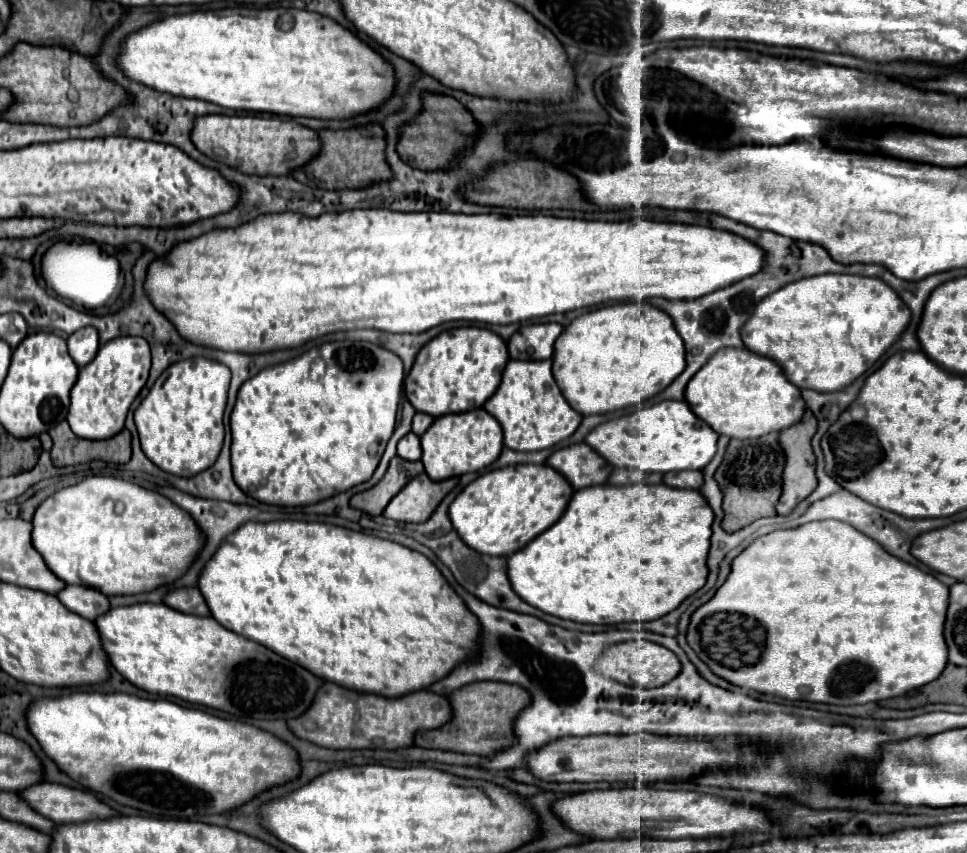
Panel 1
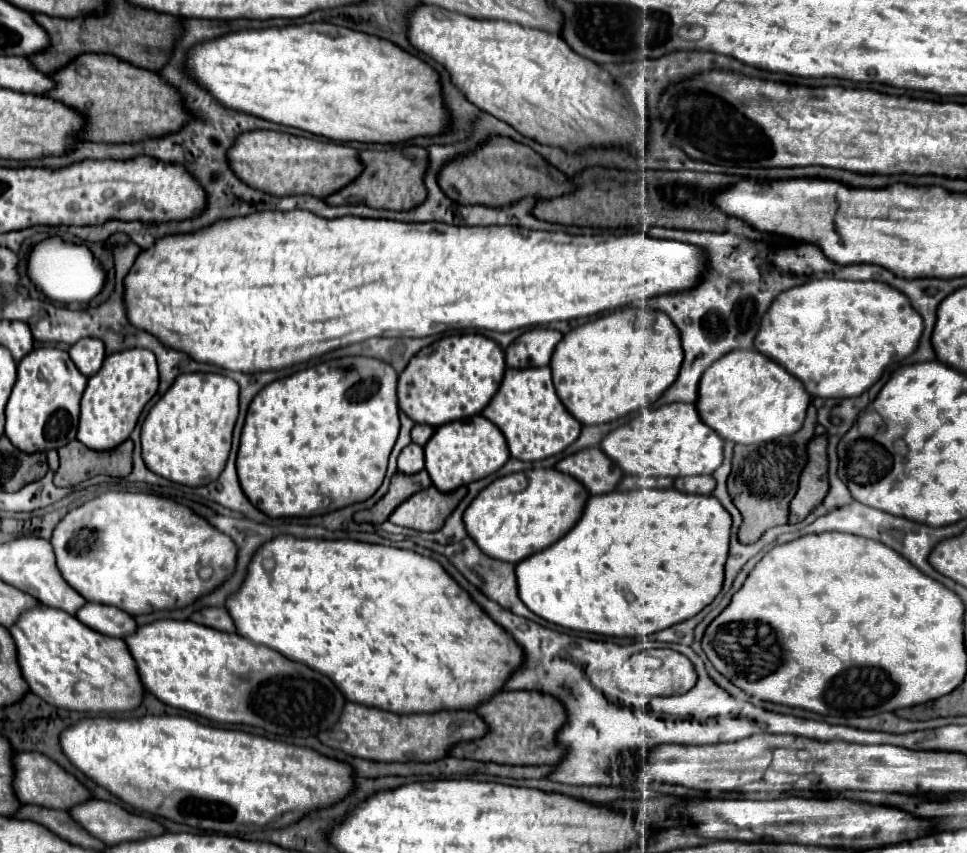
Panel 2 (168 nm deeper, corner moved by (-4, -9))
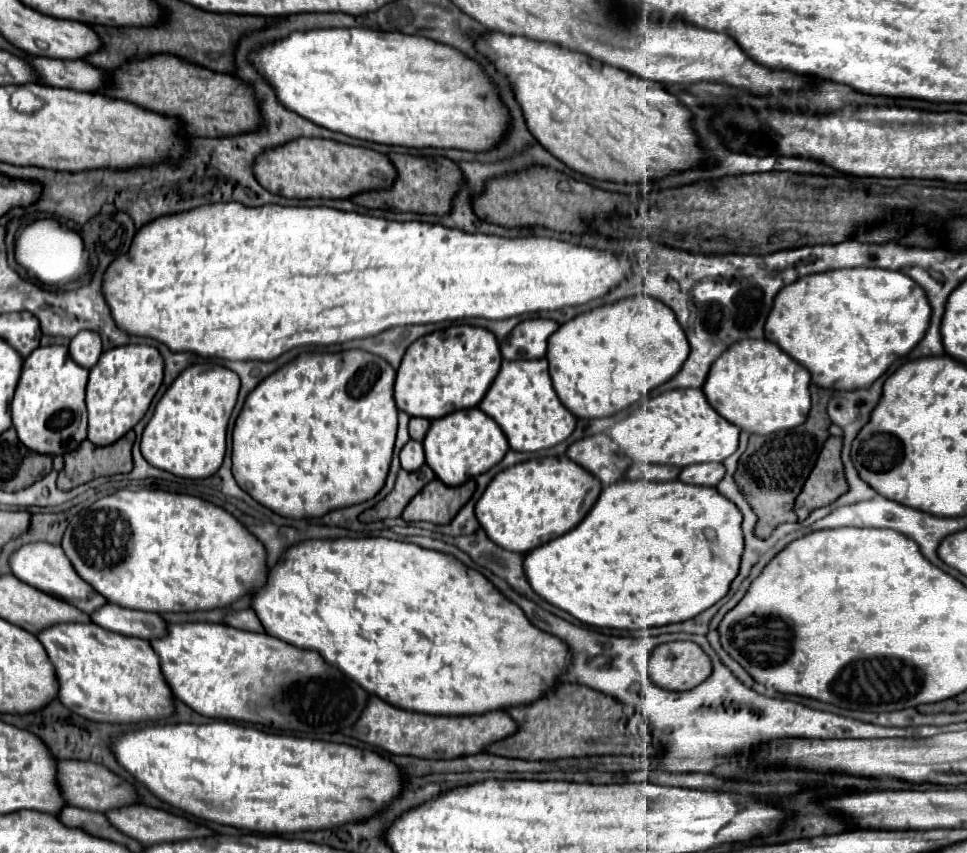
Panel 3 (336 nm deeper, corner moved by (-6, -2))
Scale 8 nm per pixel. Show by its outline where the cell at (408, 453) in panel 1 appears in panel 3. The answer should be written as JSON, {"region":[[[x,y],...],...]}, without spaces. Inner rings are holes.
{"region":[[[410,440],[402,448],[402,452],[400,452],[400,462],[402,462],[402,468],[408,470],[408,472],[418,470],[424,464],[424,448],[422,448],[422,442]]]}

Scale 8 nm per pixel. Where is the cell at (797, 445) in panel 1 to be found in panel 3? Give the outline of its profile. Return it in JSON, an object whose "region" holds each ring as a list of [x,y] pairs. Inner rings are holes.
{"region":[[[830,436],[818,456],[814,470],[810,472],[800,496],[796,498],[796,516],[806,520],[816,508],[832,504],[836,498],[848,492],[848,482],[844,478],[844,466],[840,460],[842,438]]]}

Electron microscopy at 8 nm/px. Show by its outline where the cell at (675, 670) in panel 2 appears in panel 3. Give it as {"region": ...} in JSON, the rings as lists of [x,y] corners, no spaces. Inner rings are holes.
{"region":[[[694,642],[660,644],[648,658],[654,684],[668,690],[690,690],[712,674],[708,654]]]}

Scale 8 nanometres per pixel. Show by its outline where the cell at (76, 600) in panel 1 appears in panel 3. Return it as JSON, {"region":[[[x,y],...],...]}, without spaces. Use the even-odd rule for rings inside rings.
{"region":[[[106,604],[102,610],[96,610],[92,614],[94,624],[118,632],[124,636],[136,636],[144,640],[156,640],[164,638],[168,634],[168,624],[160,614],[152,612],[140,612],[140,610],[130,610],[122,608],[116,604]]]}

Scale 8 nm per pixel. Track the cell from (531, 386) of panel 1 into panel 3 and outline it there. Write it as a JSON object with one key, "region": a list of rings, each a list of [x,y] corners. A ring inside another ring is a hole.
{"region":[[[504,360],[492,388],[486,392],[478,408],[488,414],[506,434],[512,450],[536,452],[564,442],[576,426],[576,418],[558,400],[550,374],[548,360]]]}

